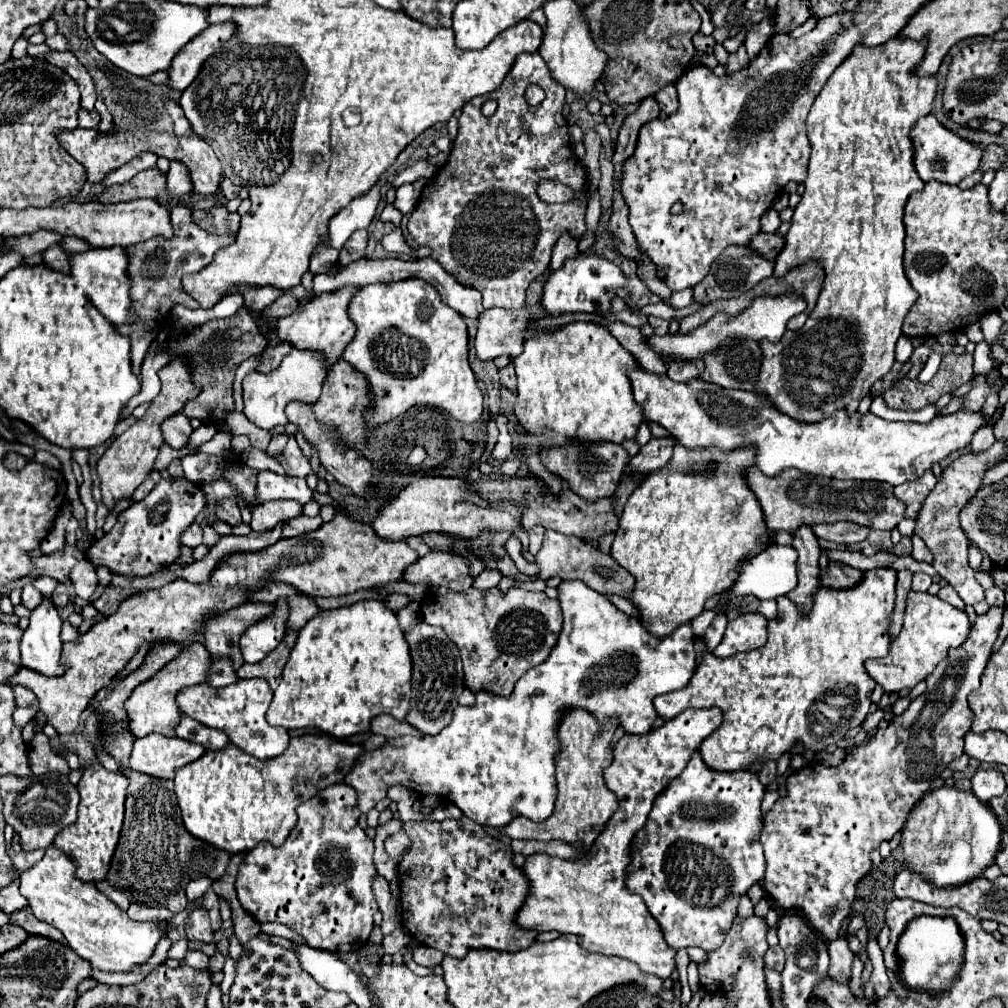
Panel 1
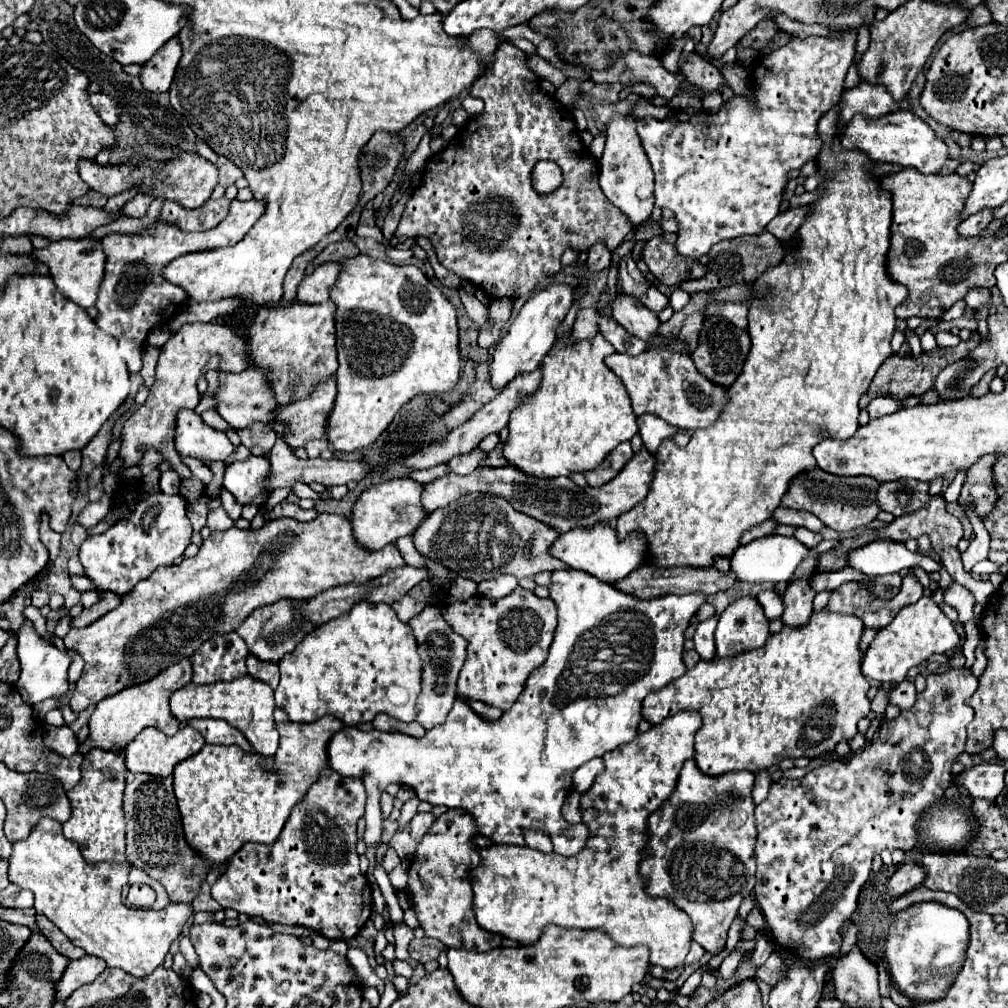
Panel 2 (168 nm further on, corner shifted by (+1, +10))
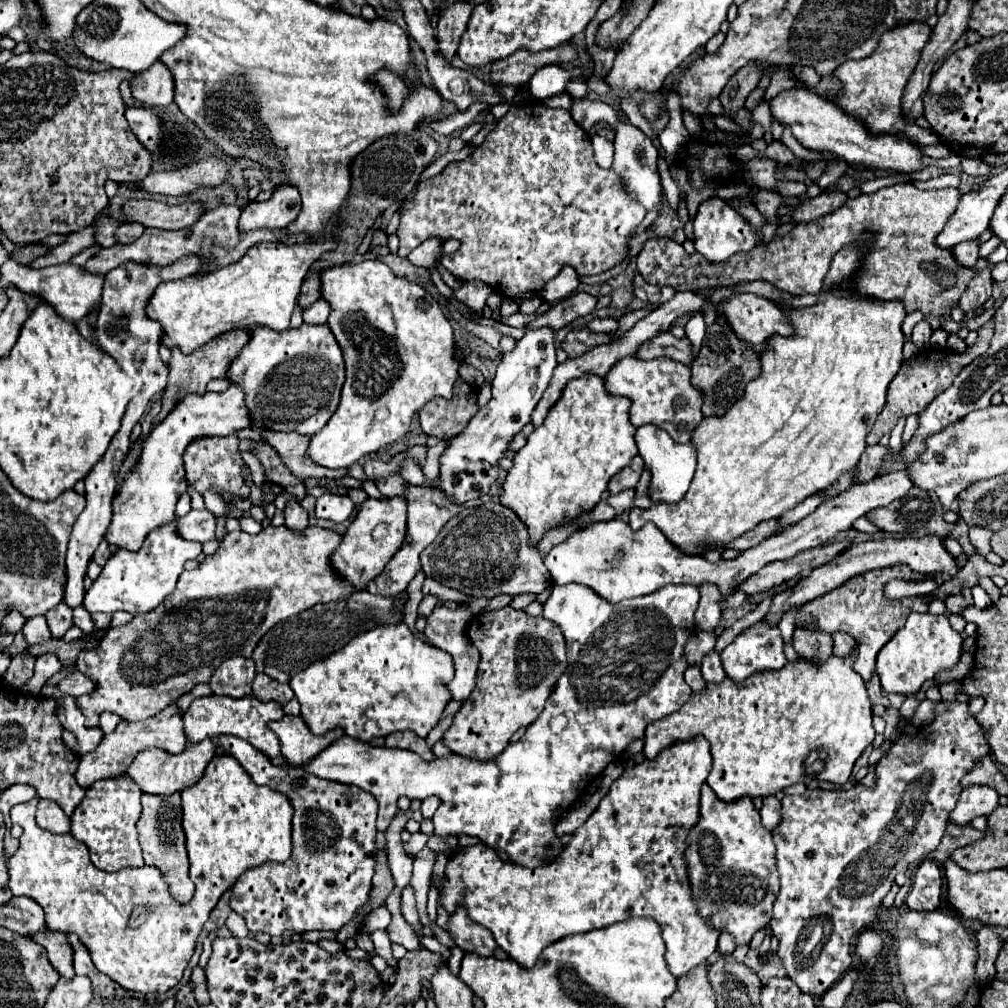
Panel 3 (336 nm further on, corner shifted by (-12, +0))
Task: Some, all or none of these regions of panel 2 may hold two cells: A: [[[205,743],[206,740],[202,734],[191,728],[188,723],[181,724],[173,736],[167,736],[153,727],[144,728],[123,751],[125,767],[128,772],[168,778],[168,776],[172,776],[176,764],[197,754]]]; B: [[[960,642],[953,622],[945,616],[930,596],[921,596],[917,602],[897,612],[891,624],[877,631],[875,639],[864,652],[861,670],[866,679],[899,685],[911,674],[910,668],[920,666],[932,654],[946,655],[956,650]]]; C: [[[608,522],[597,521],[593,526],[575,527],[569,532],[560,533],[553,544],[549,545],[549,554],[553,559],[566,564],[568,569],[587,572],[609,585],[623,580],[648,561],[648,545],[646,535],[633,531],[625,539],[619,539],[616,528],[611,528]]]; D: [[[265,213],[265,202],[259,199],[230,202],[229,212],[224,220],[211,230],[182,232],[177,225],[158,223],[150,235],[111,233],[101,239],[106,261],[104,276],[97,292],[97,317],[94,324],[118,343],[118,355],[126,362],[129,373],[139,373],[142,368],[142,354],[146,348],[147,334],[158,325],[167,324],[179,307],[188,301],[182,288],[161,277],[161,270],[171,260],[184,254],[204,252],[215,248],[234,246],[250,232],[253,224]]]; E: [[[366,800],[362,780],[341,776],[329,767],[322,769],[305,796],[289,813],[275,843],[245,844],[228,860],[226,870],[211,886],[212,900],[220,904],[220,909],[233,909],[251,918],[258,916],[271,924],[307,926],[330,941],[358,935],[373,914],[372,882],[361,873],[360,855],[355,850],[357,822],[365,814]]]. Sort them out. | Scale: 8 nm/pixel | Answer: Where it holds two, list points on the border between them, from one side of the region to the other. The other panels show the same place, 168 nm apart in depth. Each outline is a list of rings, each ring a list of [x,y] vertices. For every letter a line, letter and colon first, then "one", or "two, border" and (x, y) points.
A: one
B: one
C: one
D: one
E: one

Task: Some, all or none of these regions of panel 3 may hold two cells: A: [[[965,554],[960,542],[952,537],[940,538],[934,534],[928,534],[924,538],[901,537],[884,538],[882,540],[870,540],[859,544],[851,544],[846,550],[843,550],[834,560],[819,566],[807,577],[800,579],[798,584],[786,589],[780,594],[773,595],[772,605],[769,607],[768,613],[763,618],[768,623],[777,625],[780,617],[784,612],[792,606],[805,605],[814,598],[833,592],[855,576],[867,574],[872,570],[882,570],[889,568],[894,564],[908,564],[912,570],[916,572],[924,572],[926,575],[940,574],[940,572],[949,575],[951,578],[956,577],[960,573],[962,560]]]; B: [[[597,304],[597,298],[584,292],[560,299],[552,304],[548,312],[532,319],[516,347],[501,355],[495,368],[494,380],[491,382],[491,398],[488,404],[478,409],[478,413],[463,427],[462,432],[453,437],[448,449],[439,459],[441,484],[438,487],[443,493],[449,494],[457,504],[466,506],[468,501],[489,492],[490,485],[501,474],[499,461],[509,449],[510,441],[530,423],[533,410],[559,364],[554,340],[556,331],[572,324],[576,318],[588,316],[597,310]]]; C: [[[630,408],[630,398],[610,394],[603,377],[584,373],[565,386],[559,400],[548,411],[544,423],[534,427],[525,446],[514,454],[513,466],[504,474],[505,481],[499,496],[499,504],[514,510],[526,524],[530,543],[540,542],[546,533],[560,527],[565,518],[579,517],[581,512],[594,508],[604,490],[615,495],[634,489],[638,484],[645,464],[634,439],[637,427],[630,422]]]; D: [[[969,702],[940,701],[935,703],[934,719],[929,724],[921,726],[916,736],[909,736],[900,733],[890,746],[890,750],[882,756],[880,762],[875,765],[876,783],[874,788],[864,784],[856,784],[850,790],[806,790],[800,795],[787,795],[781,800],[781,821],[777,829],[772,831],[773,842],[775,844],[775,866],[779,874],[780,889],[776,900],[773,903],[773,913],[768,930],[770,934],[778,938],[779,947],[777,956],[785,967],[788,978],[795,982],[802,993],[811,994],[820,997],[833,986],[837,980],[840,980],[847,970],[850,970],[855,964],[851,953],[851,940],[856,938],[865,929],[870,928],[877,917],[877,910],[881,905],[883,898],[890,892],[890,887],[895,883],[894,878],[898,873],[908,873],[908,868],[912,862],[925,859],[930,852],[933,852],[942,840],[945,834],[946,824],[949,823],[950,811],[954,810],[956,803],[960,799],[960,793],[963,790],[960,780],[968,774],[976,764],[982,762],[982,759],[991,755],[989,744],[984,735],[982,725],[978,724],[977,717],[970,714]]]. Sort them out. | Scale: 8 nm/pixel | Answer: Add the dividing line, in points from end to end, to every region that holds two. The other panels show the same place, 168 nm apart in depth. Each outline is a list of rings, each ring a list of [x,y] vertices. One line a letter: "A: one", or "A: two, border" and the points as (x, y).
A: two, border (944, 538), (943, 545), (955, 557), (961, 560)
B: two, border (527, 329), (547, 325), (557, 330)
C: two, border (638, 455), (607, 483), (607, 489)
D: one

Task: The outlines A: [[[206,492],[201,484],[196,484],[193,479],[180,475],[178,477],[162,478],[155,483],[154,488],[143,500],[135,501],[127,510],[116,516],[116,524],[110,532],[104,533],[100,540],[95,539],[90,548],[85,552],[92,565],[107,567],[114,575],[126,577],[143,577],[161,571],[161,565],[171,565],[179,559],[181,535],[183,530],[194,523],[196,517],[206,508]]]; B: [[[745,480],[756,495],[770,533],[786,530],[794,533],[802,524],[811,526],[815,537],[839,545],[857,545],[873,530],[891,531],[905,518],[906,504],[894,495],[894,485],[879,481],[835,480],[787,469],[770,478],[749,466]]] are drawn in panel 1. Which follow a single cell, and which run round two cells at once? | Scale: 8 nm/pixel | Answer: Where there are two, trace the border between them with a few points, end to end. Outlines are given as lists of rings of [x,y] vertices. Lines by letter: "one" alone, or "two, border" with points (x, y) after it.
A: one
B: two, border (811, 526), (818, 523), (829, 524), (838, 520), (844, 520), (871, 528)

